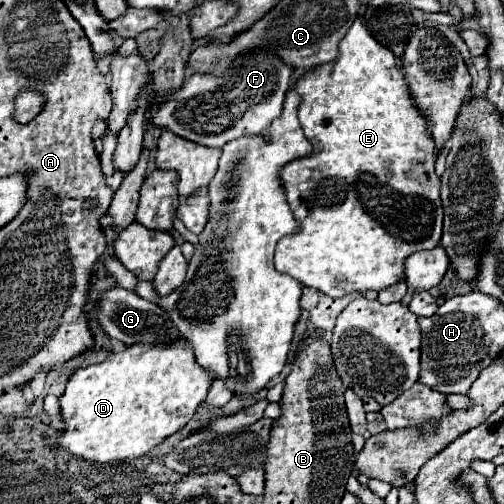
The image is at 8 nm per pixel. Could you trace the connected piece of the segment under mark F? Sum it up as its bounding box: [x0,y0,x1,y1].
[153,52,291,148]

